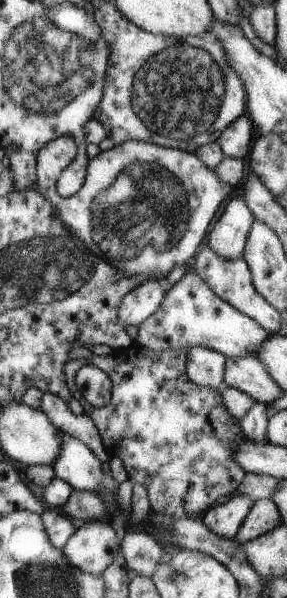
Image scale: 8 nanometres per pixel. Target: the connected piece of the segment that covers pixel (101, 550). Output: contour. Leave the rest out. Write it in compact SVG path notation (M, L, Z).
M95 520L78 527L60 551L77 571L100 576L114 560L117 547L109 521Z

